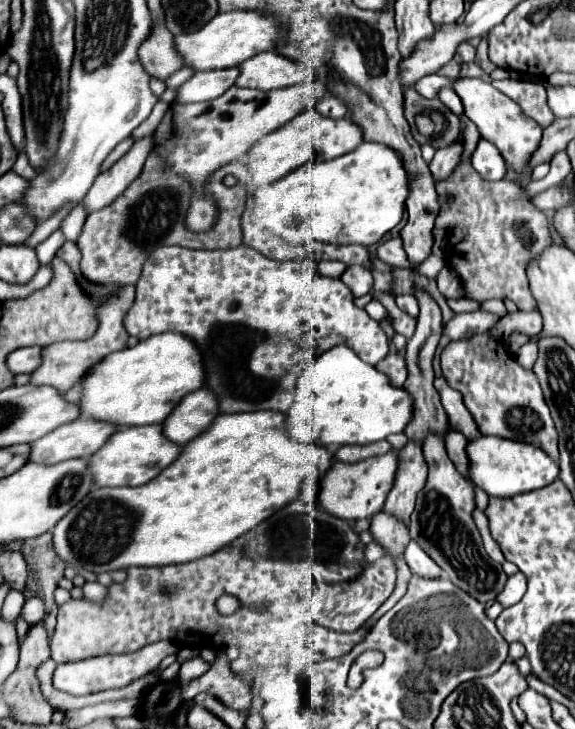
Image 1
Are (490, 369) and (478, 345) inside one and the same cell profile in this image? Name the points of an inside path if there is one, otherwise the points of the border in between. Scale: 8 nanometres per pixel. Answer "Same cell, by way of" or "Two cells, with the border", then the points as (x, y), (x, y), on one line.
Same cell, by way of (476, 362)

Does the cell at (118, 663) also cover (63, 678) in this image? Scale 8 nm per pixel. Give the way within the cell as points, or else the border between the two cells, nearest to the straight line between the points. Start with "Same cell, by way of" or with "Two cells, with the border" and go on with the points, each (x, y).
Same cell, by way of (99, 672)

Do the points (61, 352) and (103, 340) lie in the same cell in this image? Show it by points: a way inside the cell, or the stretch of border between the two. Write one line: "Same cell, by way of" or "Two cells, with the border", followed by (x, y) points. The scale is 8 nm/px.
Same cell, by way of (82, 353)

